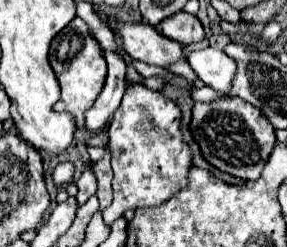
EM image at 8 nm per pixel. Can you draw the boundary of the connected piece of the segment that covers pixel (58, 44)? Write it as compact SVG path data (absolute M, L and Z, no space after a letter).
M74 18L64 30L60 30L50 46L50 64L60 82L62 94L54 106L58 112L70 112L76 118L80 130L84 130L84 112L92 108L94 100L104 88L106 60L98 40L88 32L88 24L82 18Z

